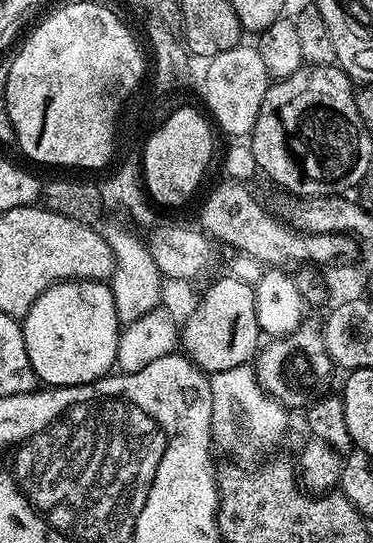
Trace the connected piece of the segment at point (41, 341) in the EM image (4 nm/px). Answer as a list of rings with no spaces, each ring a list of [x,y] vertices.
[[[65,280],[63,284],[53,284],[44,290],[44,294],[40,294],[40,298],[36,298],[36,302],[32,302],[21,326],[28,362],[43,385],[72,388],[79,384],[92,384],[115,367],[120,323],[109,283],[101,280]]]

